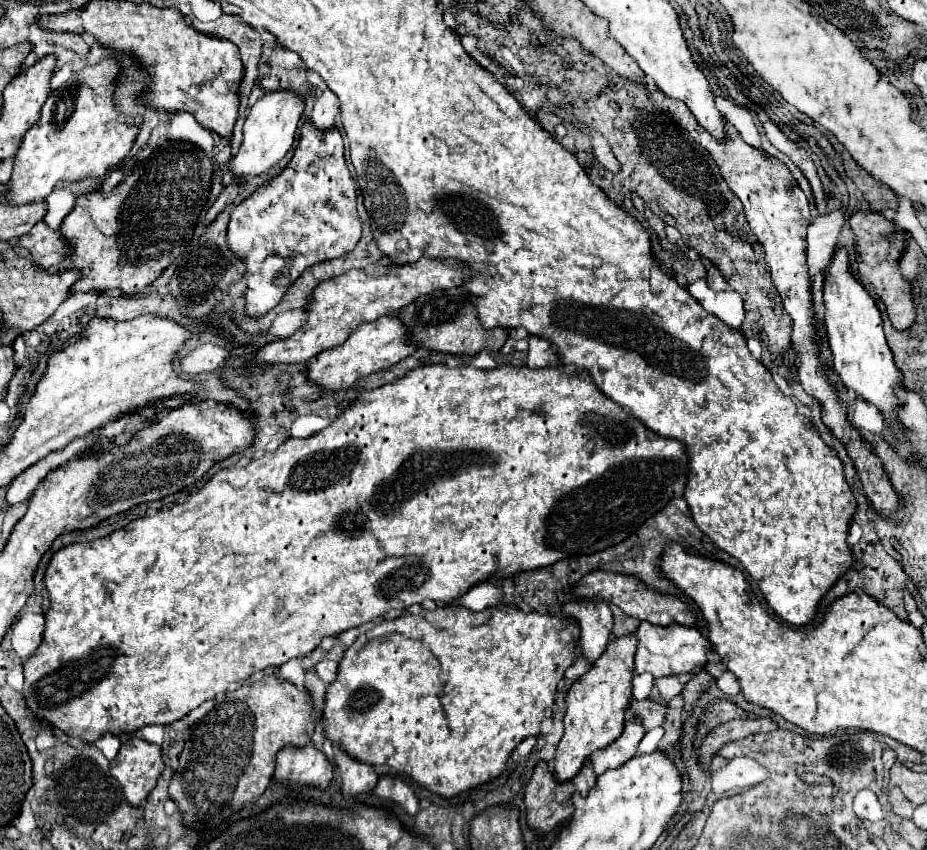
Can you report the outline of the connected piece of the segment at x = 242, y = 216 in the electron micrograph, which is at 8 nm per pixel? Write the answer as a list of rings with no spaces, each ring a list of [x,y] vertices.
[[[306,122],[292,160],[268,184],[240,202],[230,216],[230,250],[246,262],[246,314],[264,316],[308,266],[352,252],[360,236],[356,186],[344,160],[340,130],[322,132]]]

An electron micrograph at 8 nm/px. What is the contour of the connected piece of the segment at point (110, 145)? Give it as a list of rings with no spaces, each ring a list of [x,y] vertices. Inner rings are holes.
[[[104,56],[98,64],[84,66],[48,96],[40,120],[26,132],[16,154],[10,190],[4,196],[6,202],[42,202],[56,182],[74,182],[86,176],[100,178],[130,152],[140,132],[142,116],[126,116],[114,108],[114,86],[120,72],[120,62],[114,56]]]

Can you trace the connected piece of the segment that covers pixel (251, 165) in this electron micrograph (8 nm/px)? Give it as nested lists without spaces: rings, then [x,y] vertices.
[[[274,90],[264,94],[250,108],[250,114],[244,122],[244,140],[240,144],[238,154],[234,156],[234,162],[230,162],[228,166],[234,178],[246,180],[250,176],[260,176],[262,172],[270,170],[276,162],[280,162],[292,148],[294,134],[302,114],[304,114],[304,100],[300,94],[292,90]]]

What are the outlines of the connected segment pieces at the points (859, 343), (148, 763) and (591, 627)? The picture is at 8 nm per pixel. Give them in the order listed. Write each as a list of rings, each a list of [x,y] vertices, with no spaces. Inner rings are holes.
[[[844,248],[836,250],[828,268],[824,270],[824,328],[828,334],[828,344],[832,350],[832,366],[840,374],[848,390],[856,392],[862,400],[872,402],[878,410],[892,422],[894,432],[902,438],[900,422],[896,420],[898,398],[892,386],[902,382],[902,374],[894,366],[892,352],[886,344],[882,330],[882,316],[874,298],[866,288],[852,276],[848,266],[848,252]],[[838,310],[838,312],[834,312]]]
[[[128,738],[110,764],[112,776],[122,784],[132,806],[142,806],[164,770],[164,754],[158,744]]]
[[[574,600],[562,606],[562,612],[580,624],[580,650],[588,662],[600,658],[612,632],[612,612],[604,600]]]

